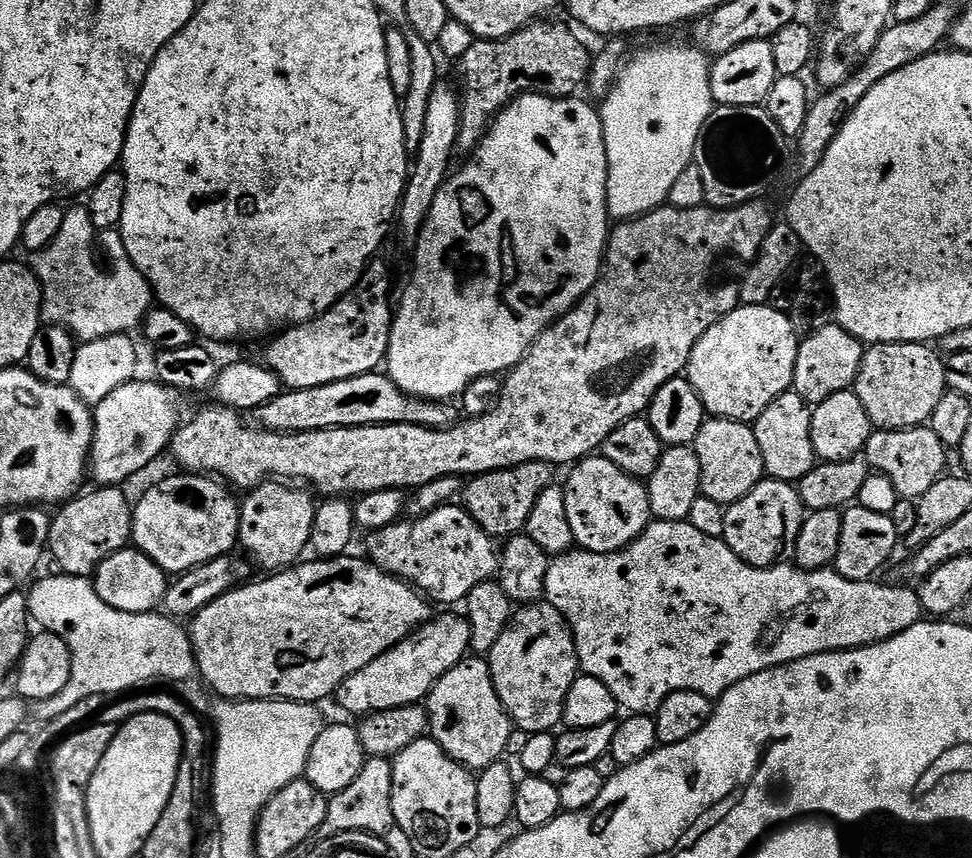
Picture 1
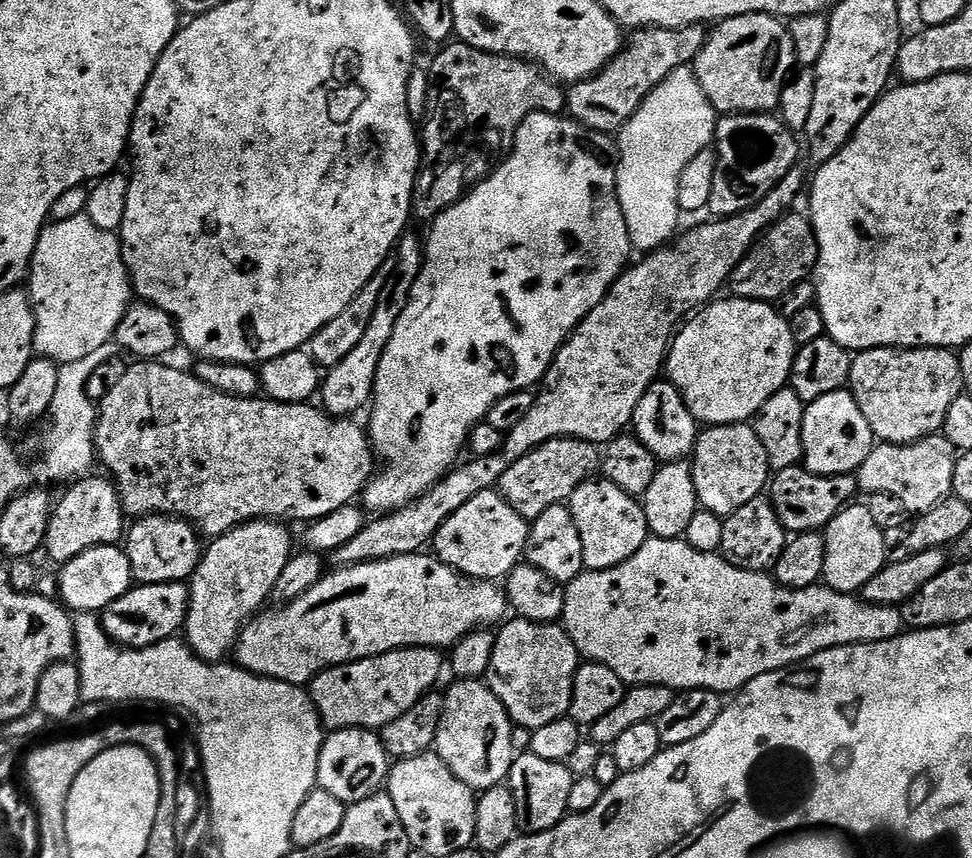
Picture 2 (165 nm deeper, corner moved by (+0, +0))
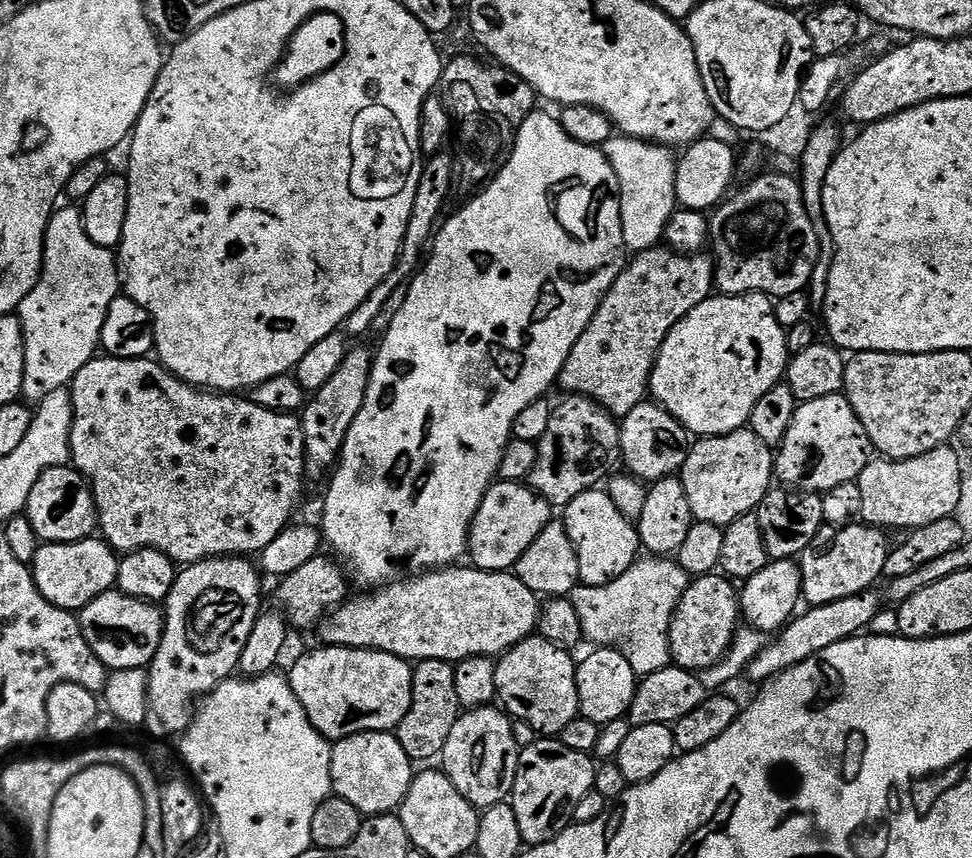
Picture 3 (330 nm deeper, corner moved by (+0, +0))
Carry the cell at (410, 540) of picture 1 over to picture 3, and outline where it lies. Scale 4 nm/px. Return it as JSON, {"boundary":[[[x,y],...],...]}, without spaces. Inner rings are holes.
{"boundary":[[[501,479],[491,484],[468,531],[467,555],[472,556],[471,563],[484,572],[515,569],[518,558],[530,550],[530,542],[534,542],[534,538],[538,538],[538,534],[542,534],[542,530],[553,523],[552,512],[553,505],[528,487],[527,483]]]}

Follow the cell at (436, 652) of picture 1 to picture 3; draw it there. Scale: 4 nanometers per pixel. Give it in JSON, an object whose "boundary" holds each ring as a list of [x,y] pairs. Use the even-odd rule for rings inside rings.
{"boundary":[[[319,646],[313,652],[308,652],[305,656],[300,656],[293,666],[292,672],[287,673],[294,694],[298,694],[298,702],[302,702],[302,710],[306,710],[306,714],[310,718],[313,726],[320,731],[324,739],[329,742],[337,740],[345,740],[354,734],[362,734],[363,732],[392,732],[402,722],[402,718],[406,718],[406,710],[410,710],[410,702],[412,701],[412,669],[413,665],[407,660],[403,660],[400,656],[395,656],[389,652],[377,652],[374,648],[341,648],[339,646]]]}

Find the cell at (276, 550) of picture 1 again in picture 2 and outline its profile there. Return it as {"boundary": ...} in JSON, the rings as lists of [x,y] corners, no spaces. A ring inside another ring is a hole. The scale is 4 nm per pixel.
{"boundary":[[[271,518],[250,520],[223,532],[203,549],[200,565],[190,577],[188,616],[182,629],[183,639],[200,660],[223,661],[245,624],[269,603],[278,577],[294,555],[292,536],[284,528]]]}

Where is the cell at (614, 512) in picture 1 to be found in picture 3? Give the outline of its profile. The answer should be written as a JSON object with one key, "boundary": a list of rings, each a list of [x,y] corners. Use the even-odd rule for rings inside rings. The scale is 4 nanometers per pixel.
{"boundary":[[[593,490],[578,494],[574,502],[563,508],[562,523],[578,554],[580,584],[606,586],[622,578],[622,574],[626,574],[626,570],[630,570],[630,566],[641,555],[639,527],[620,513],[618,506],[614,506],[614,502],[608,497],[607,491]]]}

